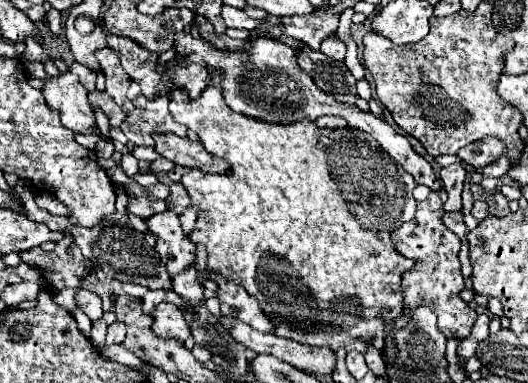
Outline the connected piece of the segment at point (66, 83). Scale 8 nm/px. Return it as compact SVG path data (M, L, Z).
M62 73L60 77L46 77L42 95L46 103L60 113L62 125L74 133L98 133L96 115L88 103L88 91L82 87L74 73Z

